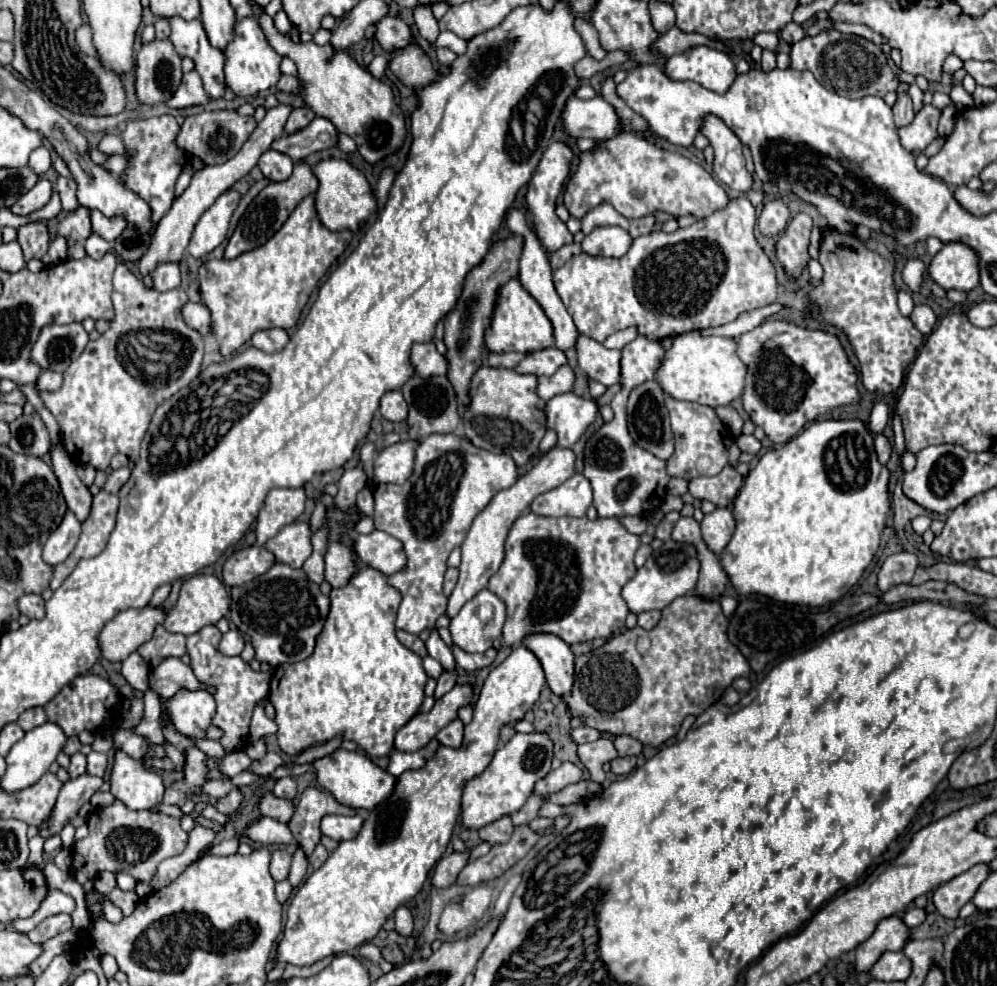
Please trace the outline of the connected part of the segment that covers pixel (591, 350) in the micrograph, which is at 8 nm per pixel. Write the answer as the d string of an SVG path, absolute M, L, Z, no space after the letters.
M580 334L576 342L576 352L578 352L578 366L588 374L588 378L604 386L618 384L622 358L620 350L608 350L600 342Z

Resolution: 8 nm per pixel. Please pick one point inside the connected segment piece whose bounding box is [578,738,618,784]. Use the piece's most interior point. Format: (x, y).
(593, 755)

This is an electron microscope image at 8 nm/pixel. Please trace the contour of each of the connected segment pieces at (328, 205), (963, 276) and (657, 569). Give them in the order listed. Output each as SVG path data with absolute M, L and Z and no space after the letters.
M324 160L314 166L314 174L320 180L320 186L316 190L316 210L322 220L322 224L328 230L352 230L358 232L362 224L366 224L378 210L378 202L374 196L372 186L368 184L366 176L348 164L346 160Z
M948 242L942 246L942 250L932 258L932 264L930 264L930 270L928 270L930 278L940 284L944 290L950 290L950 288L956 288L956 290L962 290L962 292L968 292L972 288L976 288L980 284L980 272L978 272L978 254L962 244L962 242Z
M666 540L660 550L654 550L652 556L646 560L642 568L638 568L636 576L622 588L622 598L626 600L626 606L630 612L640 614L648 610L662 610L666 608L674 598L690 594L698 580L698 558L696 550L692 546L680 546L674 540Z

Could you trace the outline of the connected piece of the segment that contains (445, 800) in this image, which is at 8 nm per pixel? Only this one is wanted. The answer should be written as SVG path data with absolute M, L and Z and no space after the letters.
M526 646L514 648L502 664L492 668L474 704L474 718L470 724L464 726L462 746L438 746L434 756L426 760L424 768L404 772L398 778L390 798L386 798L368 814L358 836L340 842L340 846L328 856L328 860L298 888L288 908L288 920L282 942L278 944L278 962L308 966L326 956L348 952L374 938L378 930L384 926L386 918L420 892L430 868L436 864L436 860L440 860L450 842L454 824L460 816L460 798L466 782L490 764L500 740L502 726L516 724L518 720L522 720L524 714L532 710L544 684L544 670L538 658Z

